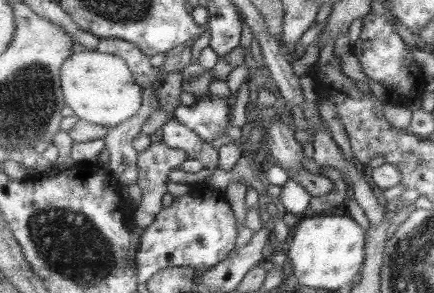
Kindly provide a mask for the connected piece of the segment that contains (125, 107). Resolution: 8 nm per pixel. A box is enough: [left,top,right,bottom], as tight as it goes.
[62,50,144,128]

